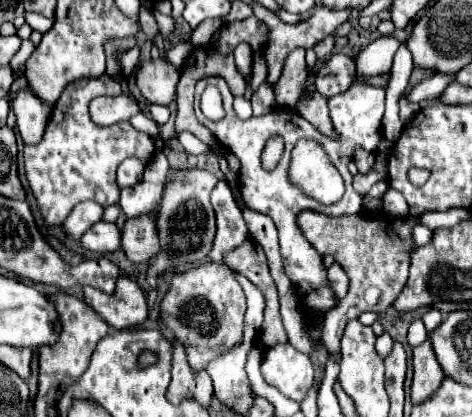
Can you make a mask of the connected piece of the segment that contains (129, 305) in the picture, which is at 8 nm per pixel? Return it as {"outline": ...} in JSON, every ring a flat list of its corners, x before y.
{"outline":[[127,276,119,278,117,290,111,296,101,290,93,290,89,286,83,288,83,294,85,294,85,302,95,312,99,312,99,316,109,326,117,330,143,324,147,318,147,300,141,288]]}

